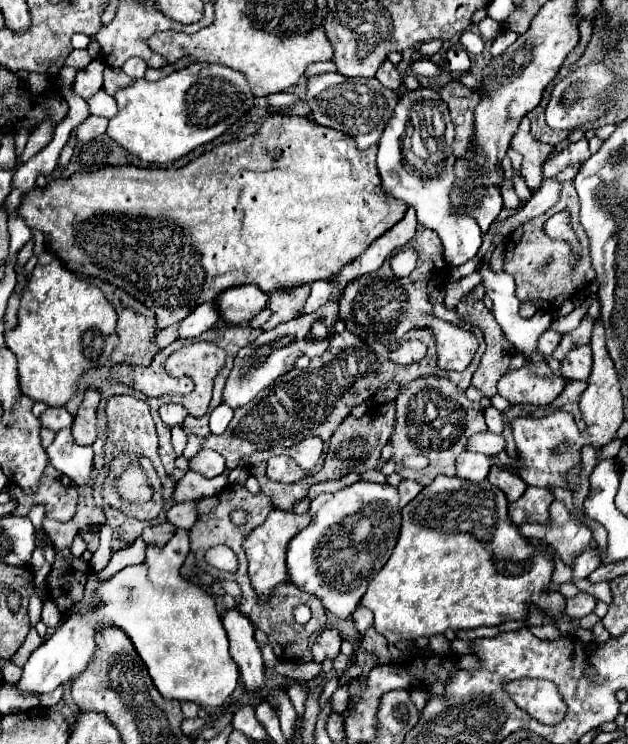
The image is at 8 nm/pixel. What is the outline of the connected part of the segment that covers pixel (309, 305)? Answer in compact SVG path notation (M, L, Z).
M316 282L312 284L310 288L310 296L308 296L308 302L304 306L304 312L316 312L320 306L324 306L332 296L334 296L334 290L336 290L336 282Z

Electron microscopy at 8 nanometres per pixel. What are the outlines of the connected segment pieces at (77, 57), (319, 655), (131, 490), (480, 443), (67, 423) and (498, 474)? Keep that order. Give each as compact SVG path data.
M74 50L74 52L66 58L66 66L72 66L72 68L76 68L76 70L82 70L90 60L92 60L92 56L88 54L88 50Z
M324 630L324 632L320 632L318 638L314 640L314 644L310 646L312 662L320 664L326 658L334 660L340 654L340 644L342 644L342 638L340 638L338 630Z
M130 464L120 480L118 480L118 490L122 494L122 498L130 504L138 504L138 502L146 502L152 498L152 490L146 482L146 476L142 474L138 464Z
M478 432L468 440L468 450L472 452L482 452L486 456L496 456L502 452L506 446L502 434L492 434L492 432Z
M50 406L40 414L40 424L52 432L60 432L62 428L70 428L74 424L74 416L64 406Z
M498 466L490 468L488 482L498 486L506 494L508 502L516 502L524 494L524 490L526 490L526 484L524 484L524 480L520 476L512 474L512 472L504 470L504 468L498 468Z

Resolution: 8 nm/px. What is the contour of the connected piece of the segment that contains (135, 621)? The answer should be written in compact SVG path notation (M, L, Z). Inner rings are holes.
M178 530L172 536L172 540L164 546L148 544L146 560L142 564L128 566L128 568L120 570L118 574L114 574L112 578L108 578L104 584L100 584L94 592L94 598L88 604L84 604L82 608L78 608L76 612L68 614L64 624L60 624L54 630L54 634L32 652L32 656L28 658L28 662L24 666L22 678L18 682L20 692L46 694L46 692L56 690L60 684L66 684L66 682L74 680L76 676L80 676L94 660L94 654L96 654L94 634L102 628L116 626L122 632L126 632L126 636L132 640L138 656L142 658L142 662L148 668L150 678L154 680L154 686L160 690L160 694L164 698L174 698L180 702L190 700L190 702L196 702L200 706L210 706L210 708L222 706L224 700L238 686L238 668L228 652L228 636L222 626L220 612L216 608L216 598L212 594L208 594L206 590L202 590L198 584L182 578L182 574L180 574L180 568L188 556L188 552L190 552L188 532Z

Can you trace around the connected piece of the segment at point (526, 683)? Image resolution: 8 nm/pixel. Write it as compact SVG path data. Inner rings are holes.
M514 680L504 684L504 692L508 692L516 706L542 724L552 726L562 722L566 716L566 702L550 680Z

